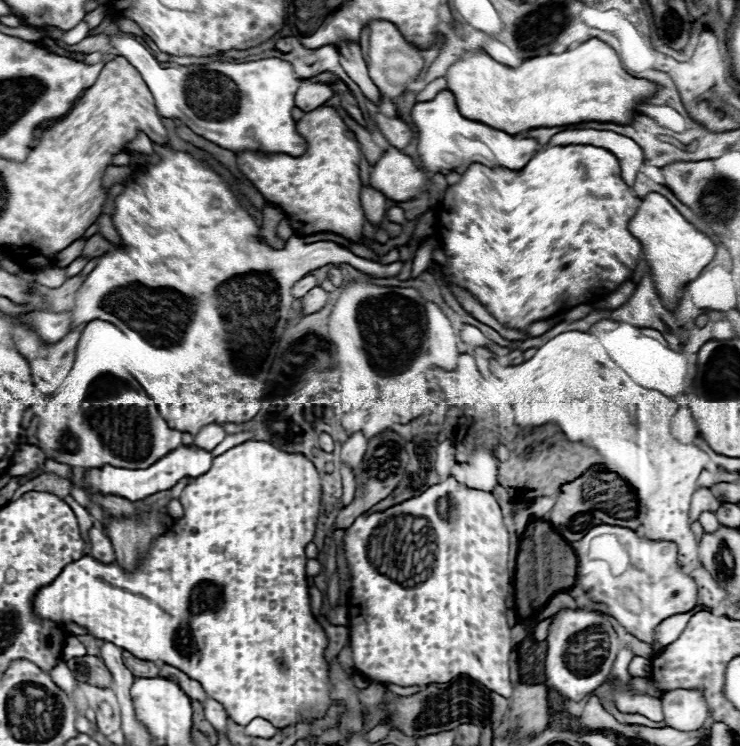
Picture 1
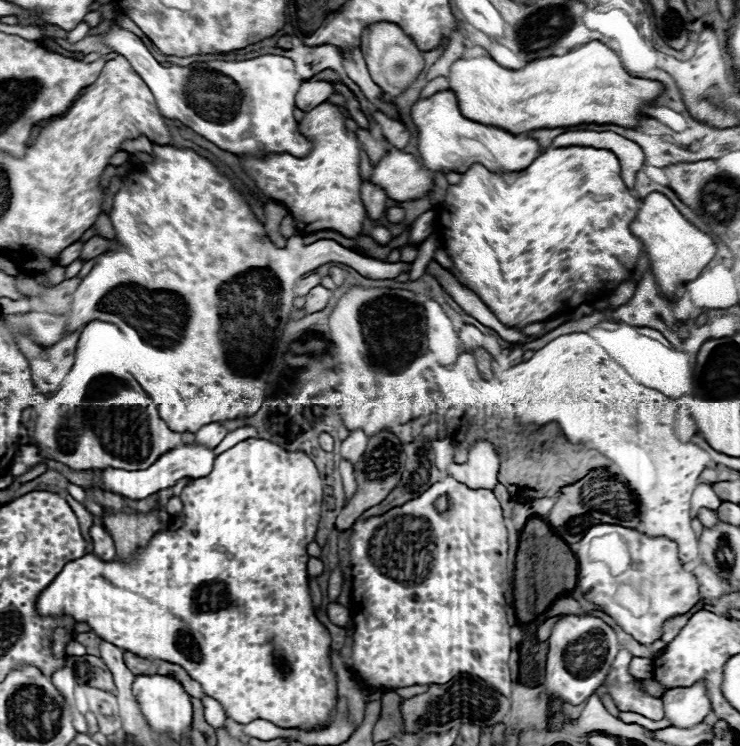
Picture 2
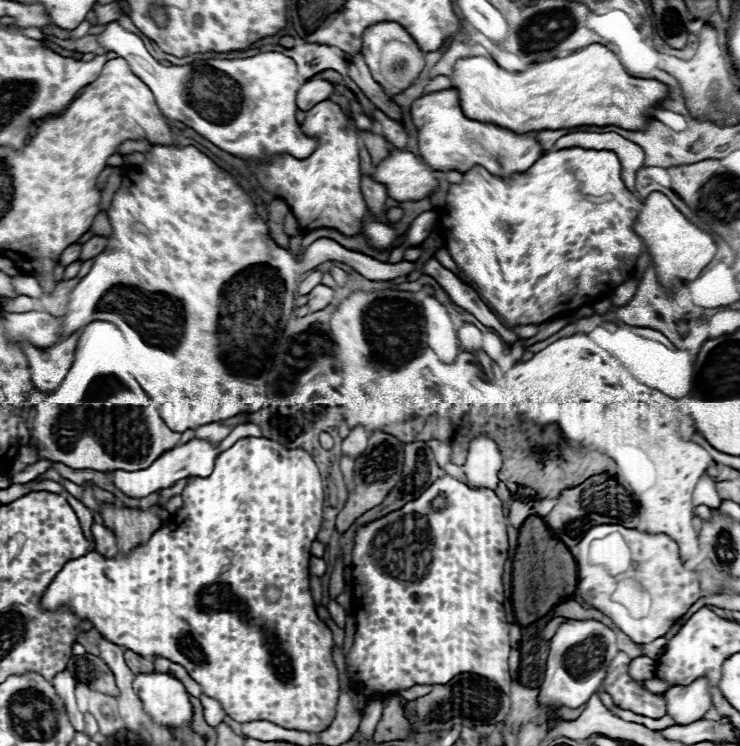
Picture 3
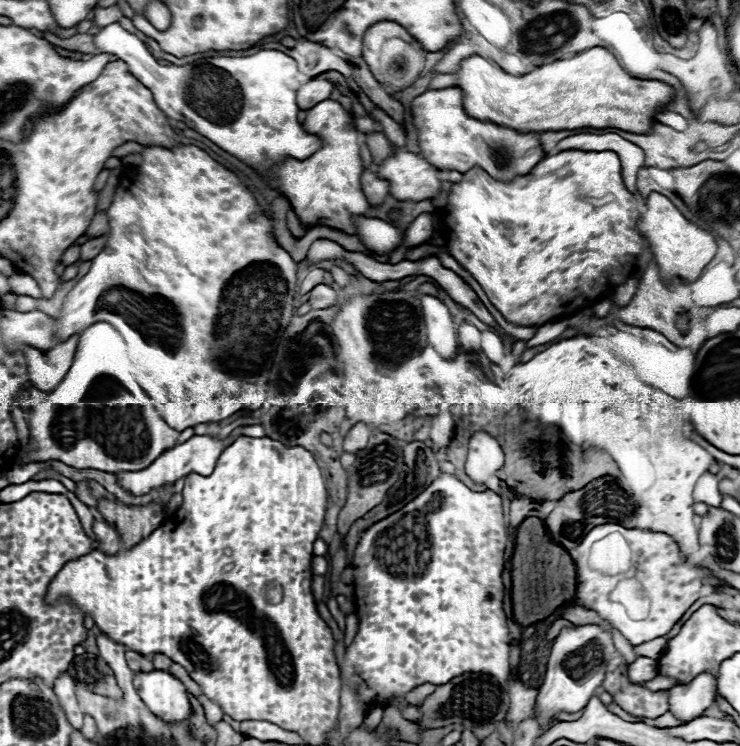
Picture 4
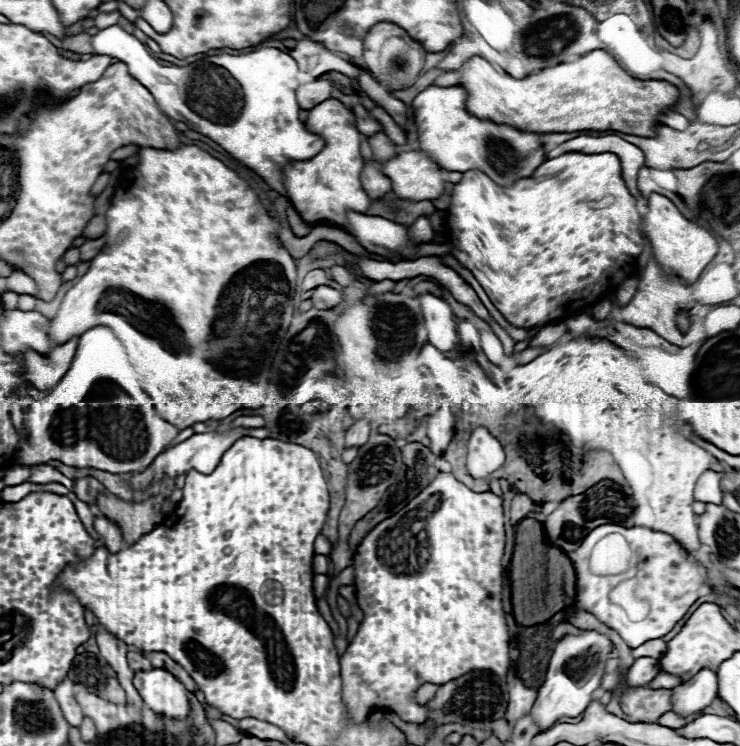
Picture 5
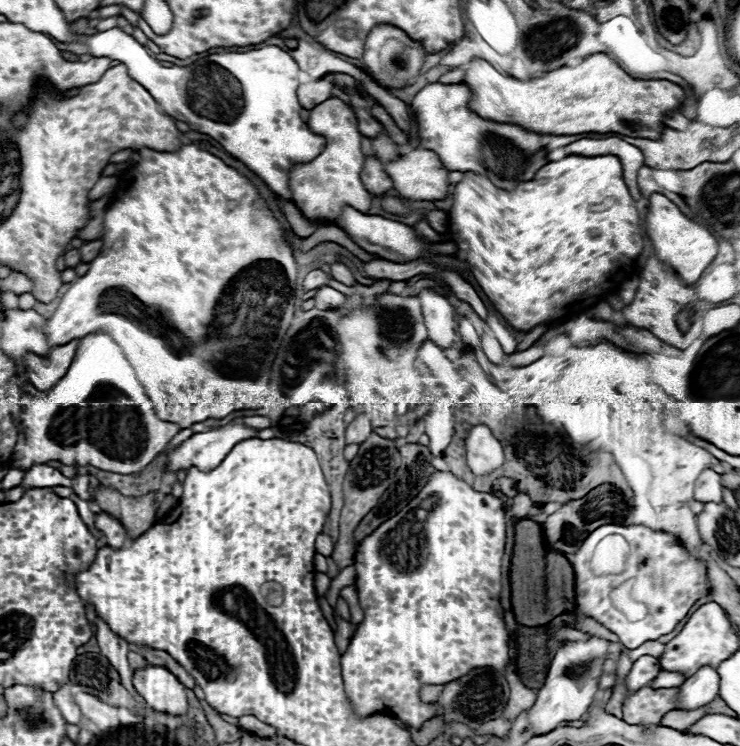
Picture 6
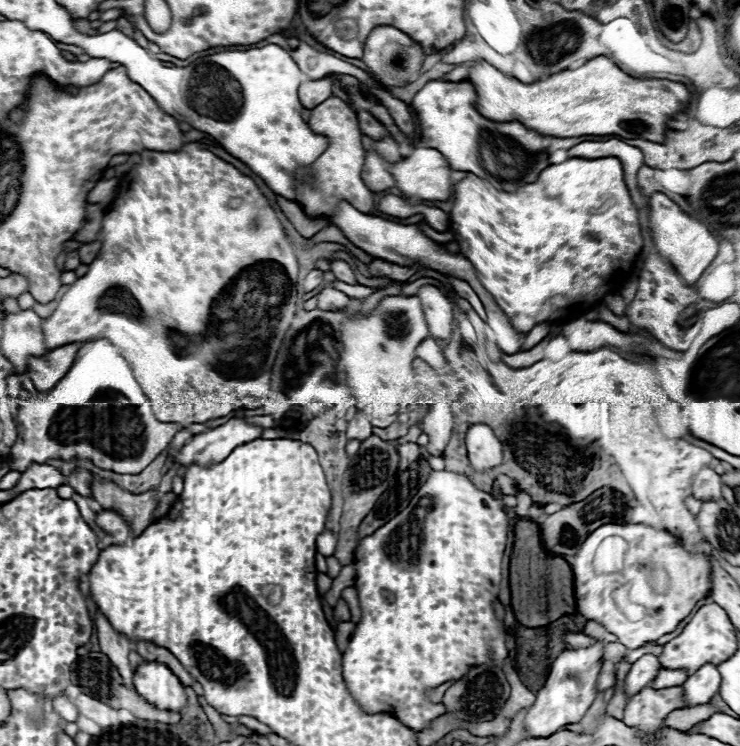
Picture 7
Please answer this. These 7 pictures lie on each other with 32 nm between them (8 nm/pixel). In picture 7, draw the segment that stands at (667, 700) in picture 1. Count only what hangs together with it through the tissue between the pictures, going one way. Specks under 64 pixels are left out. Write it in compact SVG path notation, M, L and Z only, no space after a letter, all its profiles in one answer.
M704 664L682 684L682 688L686 688L684 700L688 702L688 706L706 704L720 690L720 682L722 678L718 668L714 664Z

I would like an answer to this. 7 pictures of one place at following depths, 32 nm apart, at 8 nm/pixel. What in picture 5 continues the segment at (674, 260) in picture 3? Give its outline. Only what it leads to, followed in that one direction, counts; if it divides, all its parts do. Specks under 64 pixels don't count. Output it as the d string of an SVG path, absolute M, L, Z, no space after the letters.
M650 194L648 212L646 212L644 222L642 222L642 232L652 242L654 256L662 264L662 268L666 268L666 272L686 280L688 284L698 280L702 270L718 254L716 238L708 230L704 230L698 224L684 218L684 214L662 194Z

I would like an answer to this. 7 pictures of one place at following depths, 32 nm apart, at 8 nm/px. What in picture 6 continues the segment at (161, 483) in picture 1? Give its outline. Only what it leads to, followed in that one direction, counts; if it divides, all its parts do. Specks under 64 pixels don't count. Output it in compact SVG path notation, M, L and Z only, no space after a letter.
M232 420L216 430L194 434L182 446L162 456L162 466L174 472L188 470L190 466L198 466L202 470L216 468L238 442L254 438L256 432L258 428L250 428Z

